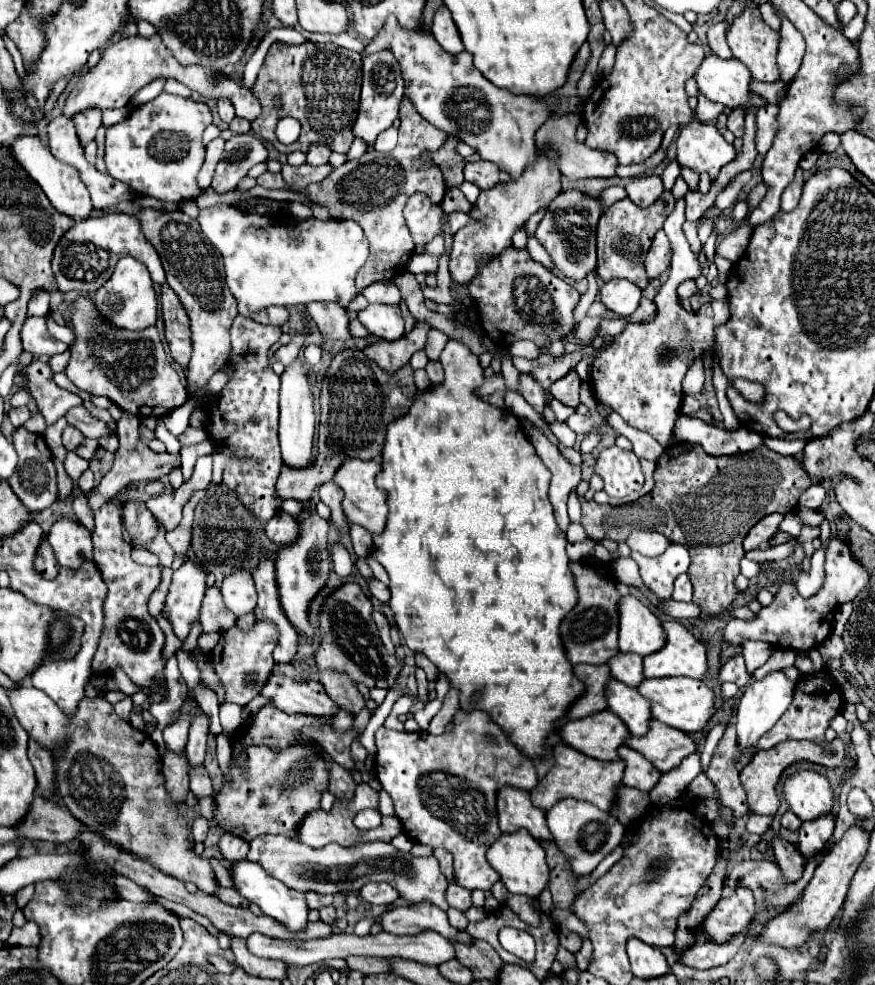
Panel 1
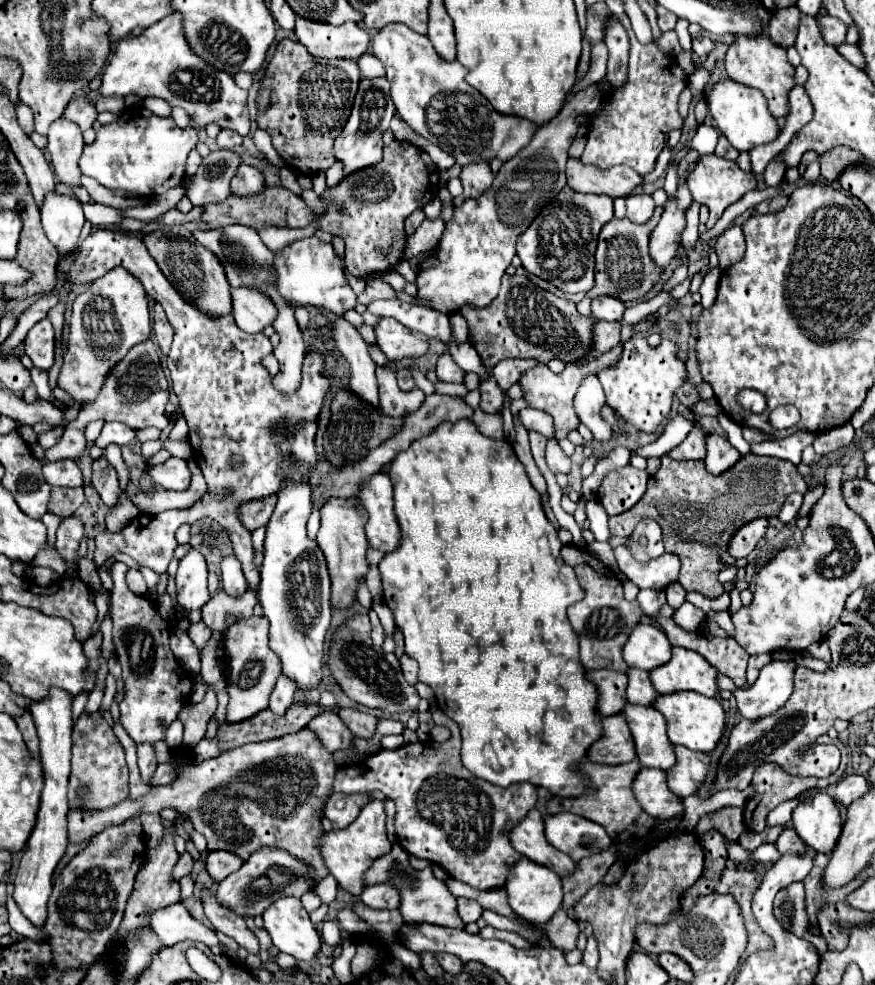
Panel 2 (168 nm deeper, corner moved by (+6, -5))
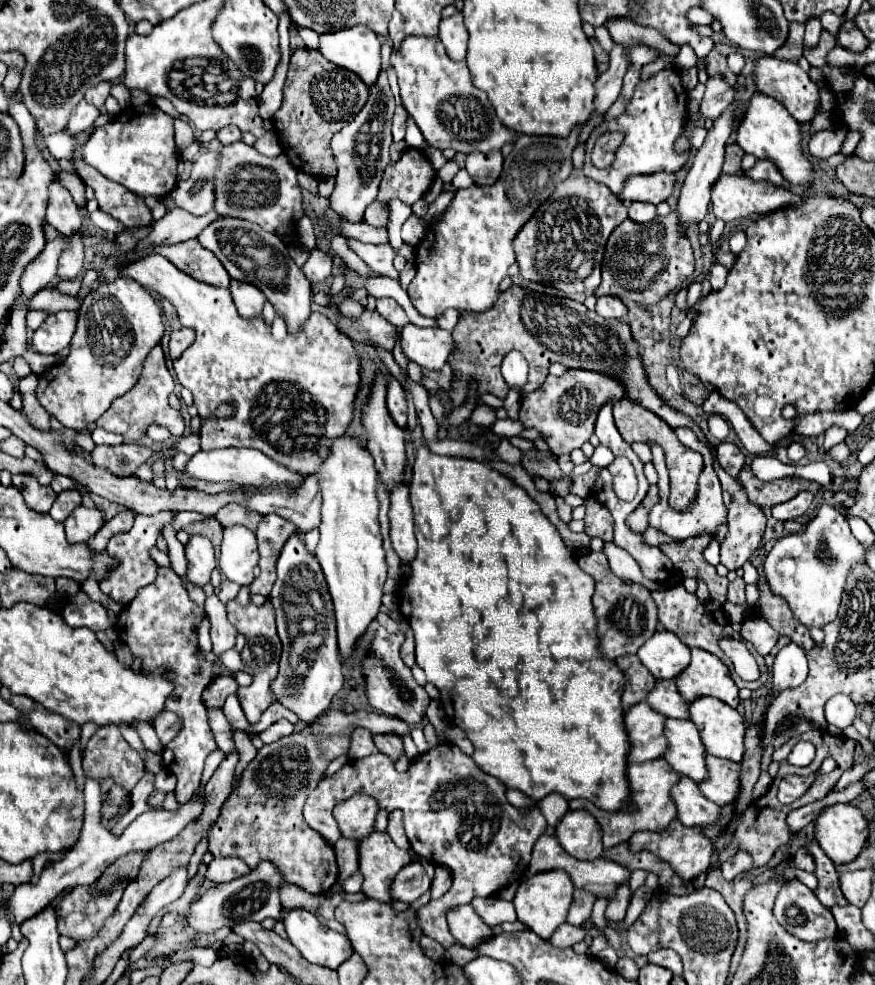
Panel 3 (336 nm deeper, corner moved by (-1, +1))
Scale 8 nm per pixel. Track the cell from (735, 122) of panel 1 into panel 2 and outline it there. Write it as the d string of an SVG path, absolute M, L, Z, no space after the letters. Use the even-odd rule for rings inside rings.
M720 136L714 154L720 156L720 158L728 158L728 160L736 160L736 158L738 158L738 152L736 152L734 148L730 148L730 142L728 142L724 136Z

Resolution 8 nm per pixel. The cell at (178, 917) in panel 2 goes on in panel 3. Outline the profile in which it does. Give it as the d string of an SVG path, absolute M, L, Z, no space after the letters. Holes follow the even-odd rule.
M147 936L146 939L131 952L129 963L135 963L141 959L150 948L155 946L155 942L157 942L157 940L155 940L153 936Z

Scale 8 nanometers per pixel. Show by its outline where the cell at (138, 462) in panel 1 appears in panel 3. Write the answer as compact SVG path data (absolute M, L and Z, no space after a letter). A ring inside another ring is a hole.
M223 448L223 450L211 450L211 452L199 450L193 458L189 458L189 462L185 464L185 468L181 472L187 478L195 478L195 480L203 480L203 482L235 482L235 484L243 484L243 486L301 482L301 478L297 478L297 474L289 474L289 470L285 470L285 466L273 462L271 458L267 458L265 454L261 454L259 450L253 450L253 448Z

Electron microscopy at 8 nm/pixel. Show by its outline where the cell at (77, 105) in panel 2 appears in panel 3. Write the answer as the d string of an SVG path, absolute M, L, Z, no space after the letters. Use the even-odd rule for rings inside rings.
M101 82L101 84L97 84L85 92L85 100L89 104L93 104L95 108L103 108L105 98L109 96L109 88L111 88L111 82Z

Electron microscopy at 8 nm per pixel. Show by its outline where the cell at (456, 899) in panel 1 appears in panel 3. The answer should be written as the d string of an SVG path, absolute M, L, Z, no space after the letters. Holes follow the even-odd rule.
M491 896L489 898L473 898L471 906L475 908L477 916L483 922L487 922L489 926L497 926L503 922L515 922L517 920L513 904L499 900L499 898L491 898Z

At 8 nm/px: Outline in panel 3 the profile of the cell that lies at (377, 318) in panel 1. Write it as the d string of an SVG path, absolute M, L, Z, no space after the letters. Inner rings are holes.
M407 324L401 330L403 354L429 370L441 370L447 356L455 348L451 332L441 328L421 328Z

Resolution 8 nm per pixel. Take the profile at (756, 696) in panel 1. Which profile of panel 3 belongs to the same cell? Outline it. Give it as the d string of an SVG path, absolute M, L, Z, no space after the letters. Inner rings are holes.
M793 642L779 650L773 662L773 684L771 694L779 694L787 688L797 688L807 678L807 658L805 652Z

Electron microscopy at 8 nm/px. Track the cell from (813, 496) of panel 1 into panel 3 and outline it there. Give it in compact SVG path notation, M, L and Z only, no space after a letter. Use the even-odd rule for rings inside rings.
M799 492L795 498L773 506L771 512L773 512L773 518L777 518L781 522L787 522L787 520L795 520L795 518L803 516L807 512L807 508L811 506L811 502L813 502L811 492Z

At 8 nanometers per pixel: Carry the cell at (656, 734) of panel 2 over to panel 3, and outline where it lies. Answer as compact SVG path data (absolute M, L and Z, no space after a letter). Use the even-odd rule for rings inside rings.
M667 718L663 734L667 738L667 750L663 758L669 762L669 766L679 774L693 778L695 782L705 780L707 778L705 756L703 756L705 748L701 746L701 738L693 722Z

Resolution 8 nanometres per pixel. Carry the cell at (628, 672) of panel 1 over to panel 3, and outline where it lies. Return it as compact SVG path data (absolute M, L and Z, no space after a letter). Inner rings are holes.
M657 680L655 686L647 692L645 702L667 718L689 718L687 702L681 698L681 694L677 694L673 680Z

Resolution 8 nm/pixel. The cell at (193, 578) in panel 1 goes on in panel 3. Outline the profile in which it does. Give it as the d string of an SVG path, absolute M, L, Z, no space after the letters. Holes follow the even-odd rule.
M191 536L191 540L185 546L185 556L187 556L187 580L199 588L209 584L211 572L217 566L213 546L209 538L205 536Z

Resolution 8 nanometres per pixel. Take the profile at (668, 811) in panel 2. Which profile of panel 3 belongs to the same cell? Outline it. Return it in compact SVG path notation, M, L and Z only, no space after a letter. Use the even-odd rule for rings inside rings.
M681 776L671 788L671 800L677 806L677 820L685 826L707 826L717 822L719 806L709 802L691 782L691 778Z

